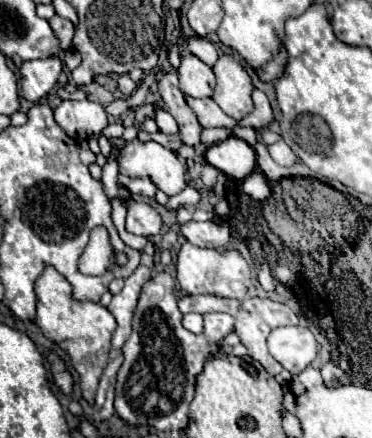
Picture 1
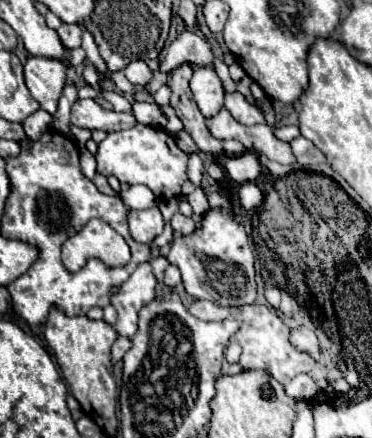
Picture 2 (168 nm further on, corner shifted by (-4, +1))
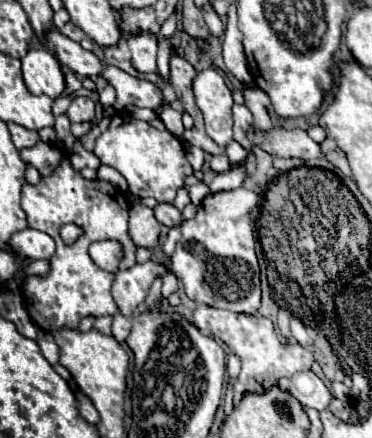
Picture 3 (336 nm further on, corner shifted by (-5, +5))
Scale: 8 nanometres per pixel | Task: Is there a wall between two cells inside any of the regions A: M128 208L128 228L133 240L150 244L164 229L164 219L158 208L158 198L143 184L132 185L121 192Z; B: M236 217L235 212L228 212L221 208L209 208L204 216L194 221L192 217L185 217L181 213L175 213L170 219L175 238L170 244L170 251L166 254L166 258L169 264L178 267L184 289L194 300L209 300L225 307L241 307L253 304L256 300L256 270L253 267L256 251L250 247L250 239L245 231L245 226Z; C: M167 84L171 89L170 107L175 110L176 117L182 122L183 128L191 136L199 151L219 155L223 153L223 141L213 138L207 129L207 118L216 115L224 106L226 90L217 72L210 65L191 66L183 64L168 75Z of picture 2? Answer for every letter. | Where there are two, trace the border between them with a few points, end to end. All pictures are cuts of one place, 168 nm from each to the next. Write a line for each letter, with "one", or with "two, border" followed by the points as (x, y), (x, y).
A: two, border (157, 206), (142, 209), (128, 210)
B: two, border (197, 219), (195, 228), (189, 234), (175, 235)
C: two, border (193, 67), (192, 75), (189, 79), (192, 99), (206, 118)

